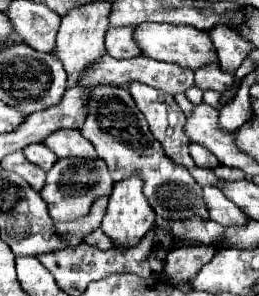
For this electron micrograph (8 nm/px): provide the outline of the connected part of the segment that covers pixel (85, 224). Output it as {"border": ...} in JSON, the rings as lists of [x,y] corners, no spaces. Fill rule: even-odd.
{"border":[[[109,196],[97,198],[97,202],[93,202],[93,206],[91,206],[91,210],[85,218],[79,218],[79,220],[73,220],[73,222],[55,222],[57,232],[69,242],[71,248],[75,248],[77,244],[83,242],[83,238],[87,234],[91,234],[93,230],[97,230],[101,226],[107,204],[109,204]]]}

